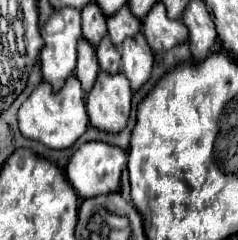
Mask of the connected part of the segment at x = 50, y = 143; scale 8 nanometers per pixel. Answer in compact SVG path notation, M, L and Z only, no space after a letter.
M70 76L60 92L52 92L52 86L46 82L38 84L18 110L18 126L22 136L42 142L52 150L70 148L88 128L88 114L80 80L76 76Z

